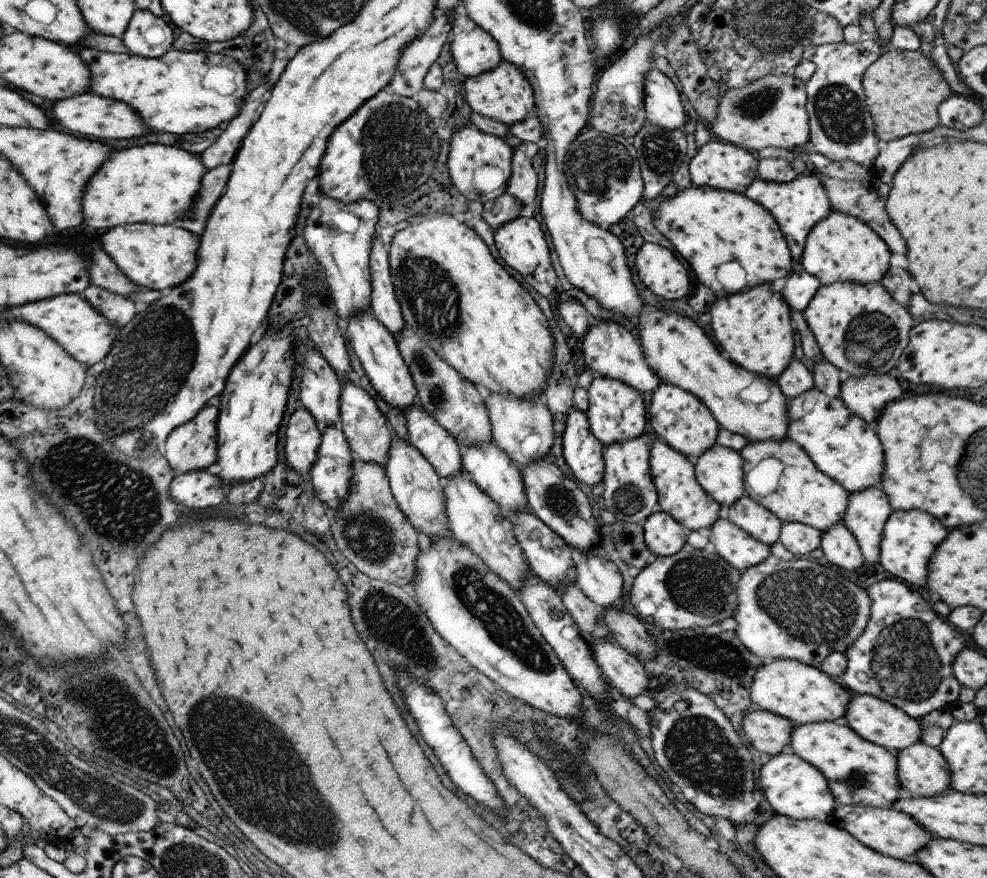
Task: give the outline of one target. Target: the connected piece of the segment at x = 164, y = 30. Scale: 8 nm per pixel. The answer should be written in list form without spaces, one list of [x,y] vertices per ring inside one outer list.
[[[136,8],[121,38],[132,55],[158,58],[166,55],[174,42],[172,28],[151,10]]]

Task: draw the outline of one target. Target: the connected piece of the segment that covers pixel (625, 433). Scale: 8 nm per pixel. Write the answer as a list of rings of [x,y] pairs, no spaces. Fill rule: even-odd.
[[[595,374],[587,389],[589,407],[586,412],[592,434],[600,440],[604,447],[616,441],[623,441],[645,434],[646,406],[643,394],[629,384],[618,379]]]

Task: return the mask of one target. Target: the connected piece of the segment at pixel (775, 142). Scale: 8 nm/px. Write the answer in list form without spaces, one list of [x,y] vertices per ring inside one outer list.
[[[792,73],[766,75],[742,88],[723,90],[712,132],[716,139],[752,152],[766,147],[794,151],[808,146],[809,116],[805,82]]]

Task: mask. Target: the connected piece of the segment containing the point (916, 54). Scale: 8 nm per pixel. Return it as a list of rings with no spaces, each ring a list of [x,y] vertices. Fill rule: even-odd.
[[[889,50],[882,53],[880,58],[864,71],[863,89],[867,96],[867,107],[875,124],[877,137],[884,142],[901,139],[911,134],[925,133],[936,128],[939,125],[937,108],[952,94],[952,89],[941,71],[928,56],[922,53],[922,50]]]

